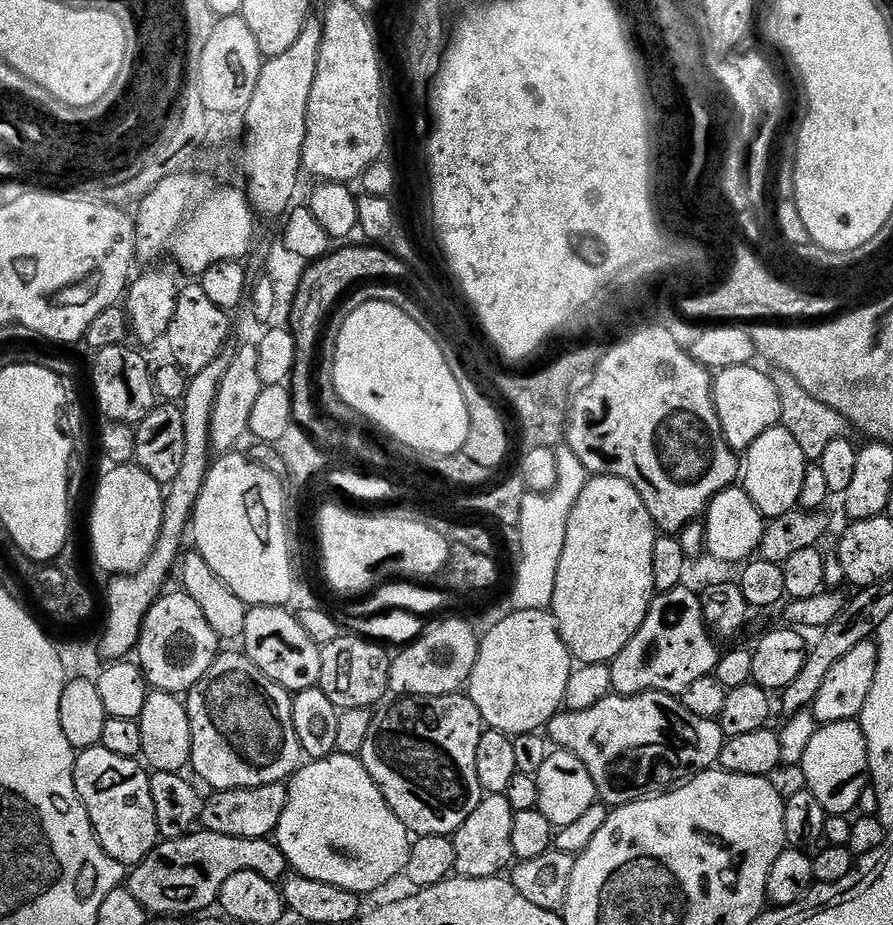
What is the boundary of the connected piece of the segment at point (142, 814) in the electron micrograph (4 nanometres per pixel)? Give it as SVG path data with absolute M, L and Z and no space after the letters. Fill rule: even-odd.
M99 746L85 748L77 755L74 786L86 806L86 814L102 850L119 864L142 863L160 840L154 818L154 798L150 794L151 781L149 769L139 759L122 758L122 754L110 754L110 750Z

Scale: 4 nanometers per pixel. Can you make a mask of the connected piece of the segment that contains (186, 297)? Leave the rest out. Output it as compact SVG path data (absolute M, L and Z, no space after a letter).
M192 282L179 289L176 294L174 318L170 318L166 345L172 351L171 363L178 365L189 377L197 376L214 358L229 347L228 335L232 332L232 319L229 313L224 312L214 302L210 302L206 290L202 290L199 282Z

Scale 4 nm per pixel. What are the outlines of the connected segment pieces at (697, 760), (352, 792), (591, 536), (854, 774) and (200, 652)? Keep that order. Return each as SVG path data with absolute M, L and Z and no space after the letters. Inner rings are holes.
M640 692L637 696L613 694L607 696L602 702L598 702L598 706L590 706L590 710L582 710L581 712L561 711L546 725L546 732L551 743L557 749L574 754L578 758L578 762L582 762L582 766L586 766L586 770L590 770L590 778L594 778L597 797L612 808L621 808L635 800L649 800L651 796L658 796L661 792L671 789L685 780L692 779L700 772L715 769L726 739L724 731L720 729L717 721L698 718L698 714L690 714L690 710L686 710L686 706L681 704L677 697L668 696L664 692Z
M333 754L305 763L287 786L286 810L274 840L299 875L365 894L378 891L407 869L412 849L409 830L390 810L359 758Z
M592 476L589 479L582 494L578 494L578 502L574 502L574 510L570 514L570 522L566 526L566 546L562 546L562 562L558 562L558 582L554 582L554 598L550 609L552 617L556 619L562 642L572 653L573 661L580 664L607 664L615 660L618 654L622 654L626 642L630 642L630 638L634 638L634 634L638 634L656 592L654 586L654 546L657 539L658 529L650 518L650 510L646 510L638 490L634 490L634 486L630 486L628 480L617 476Z
M843 720L825 724L815 729L817 732L808 740L804 757L798 765L805 771L807 791L822 802L830 816L848 816L855 813L862 792L870 786L868 771L868 747L864 731L856 720Z
M182 590L171 592L161 595L146 614L140 631L138 663L155 691L187 694L204 677L206 670L210 670L216 657L221 655L222 641L214 634L210 622L206 622L206 614L202 614L194 598Z

